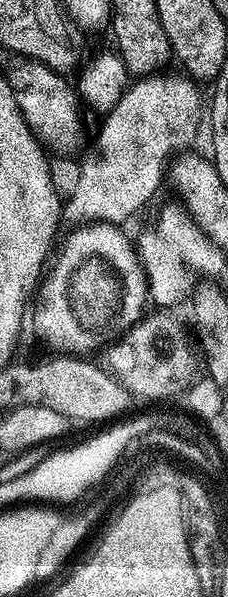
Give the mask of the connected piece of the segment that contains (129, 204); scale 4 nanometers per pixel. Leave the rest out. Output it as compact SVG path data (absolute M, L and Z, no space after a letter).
M142 76L137 79L138 82L131 85L129 88L121 91L118 96L118 101L111 105L108 113L105 115L106 123L98 130L98 135L94 138L94 147L86 154L86 159L82 162L82 167L78 170L78 179L74 182L74 191L70 194L70 199L67 197L64 202L64 214L67 219L71 218L71 223L74 224L89 224L95 221L109 222L111 224L122 224L125 218L130 218L154 193L158 190L158 184L163 182L166 163L175 157L179 152L185 151L186 146L194 138L194 129L198 126L198 90L189 77L181 76L182 78L162 78L166 76Z

